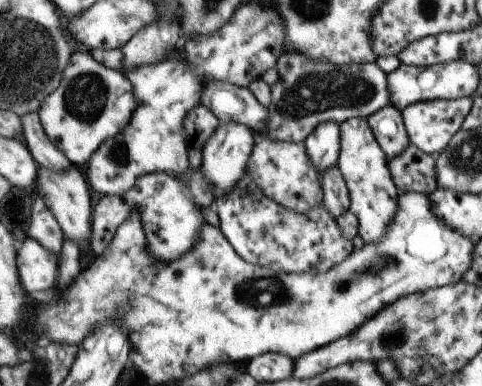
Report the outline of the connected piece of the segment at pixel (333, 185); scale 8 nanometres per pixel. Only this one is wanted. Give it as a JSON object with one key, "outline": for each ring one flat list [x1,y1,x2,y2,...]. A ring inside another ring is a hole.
{"outline":[[337,165,328,167,320,176,323,208,335,219,349,206,348,191]]}

